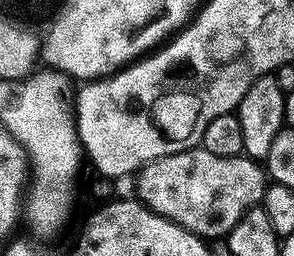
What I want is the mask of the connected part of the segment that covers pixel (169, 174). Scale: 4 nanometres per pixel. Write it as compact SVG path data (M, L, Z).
M197 146L178 154L170 154L149 161L139 169L135 180L137 192L135 195L149 211L185 228L198 237L220 236L224 238L248 208L259 205L263 201L266 172L257 161L243 154L230 158L218 158L218 154L210 154L202 146Z

